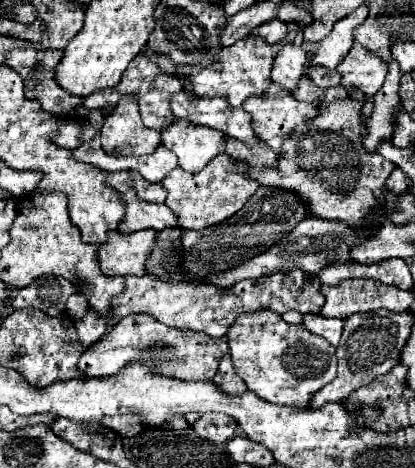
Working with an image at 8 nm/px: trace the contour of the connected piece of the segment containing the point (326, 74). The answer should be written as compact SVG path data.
M311 64L307 68L307 78L321 86L321 88L327 88L327 86L338 86L341 84L341 76L335 69L325 68L325 66L315 66Z

